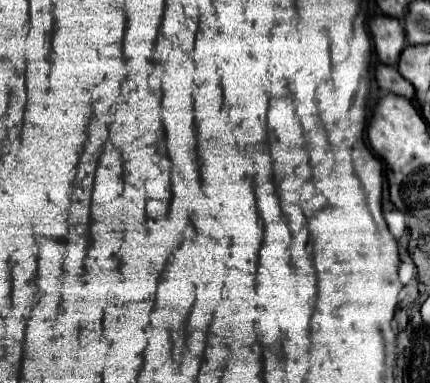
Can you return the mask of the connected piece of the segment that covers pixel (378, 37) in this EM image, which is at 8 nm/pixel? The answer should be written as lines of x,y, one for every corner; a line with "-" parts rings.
373,16
369,20
369,30
373,36
375,52
383,64
397,66
397,60
401,56
403,44
405,44
405,32
397,18
385,18
385,16

